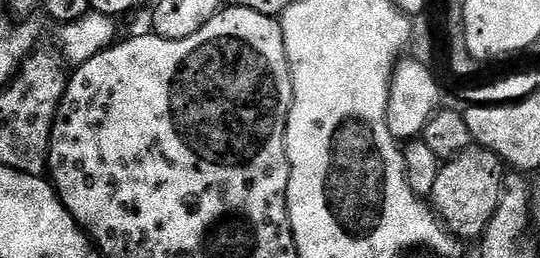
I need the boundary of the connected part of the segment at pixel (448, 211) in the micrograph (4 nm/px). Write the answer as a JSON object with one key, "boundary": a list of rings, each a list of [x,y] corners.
{"boundary":[[[472,146],[450,157],[440,167],[437,182],[433,182],[429,204],[454,239],[460,242],[478,241],[497,210],[504,183],[505,165],[502,158],[488,148]]]}

